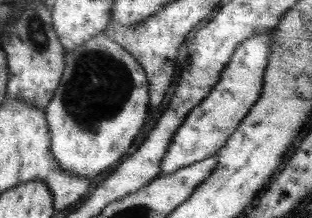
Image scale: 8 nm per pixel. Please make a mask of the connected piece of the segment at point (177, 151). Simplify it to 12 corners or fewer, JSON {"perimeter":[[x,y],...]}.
{"perimeter":[[267,32],[245,39],[175,130],[159,176],[217,153],[263,89]]}

